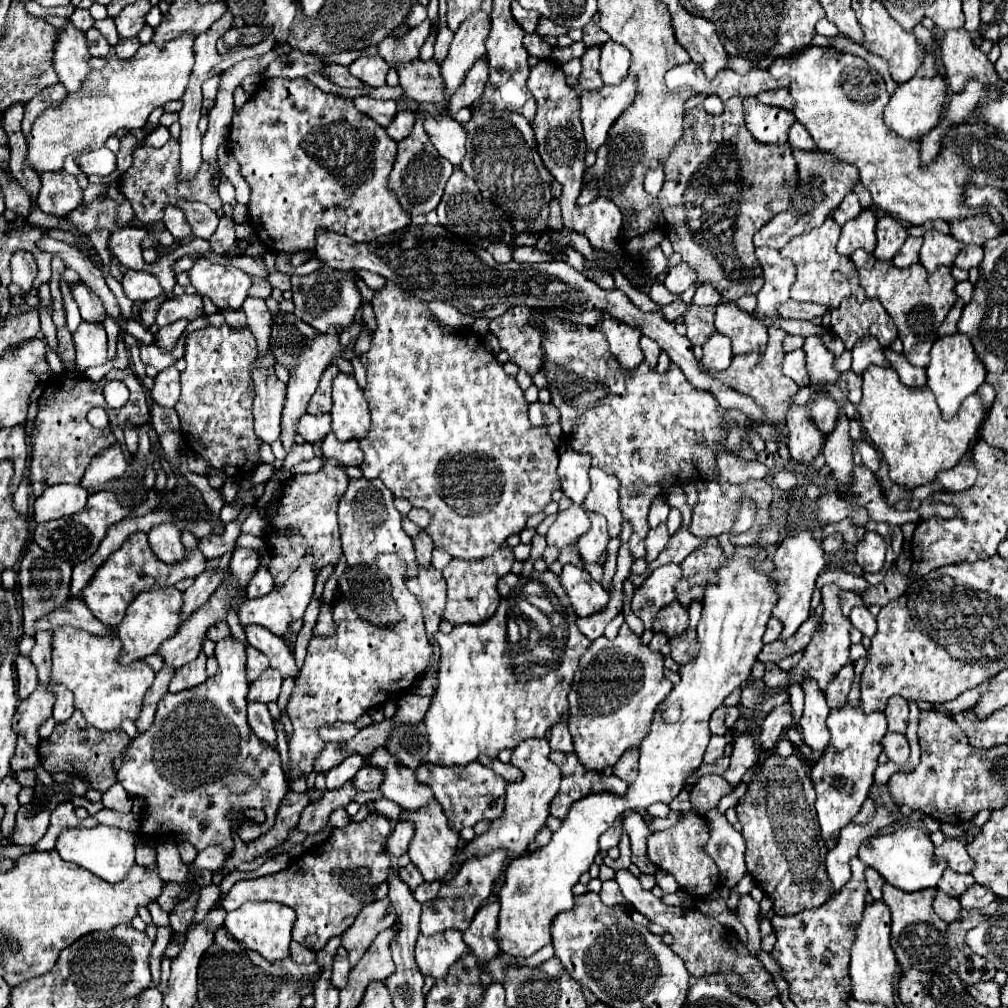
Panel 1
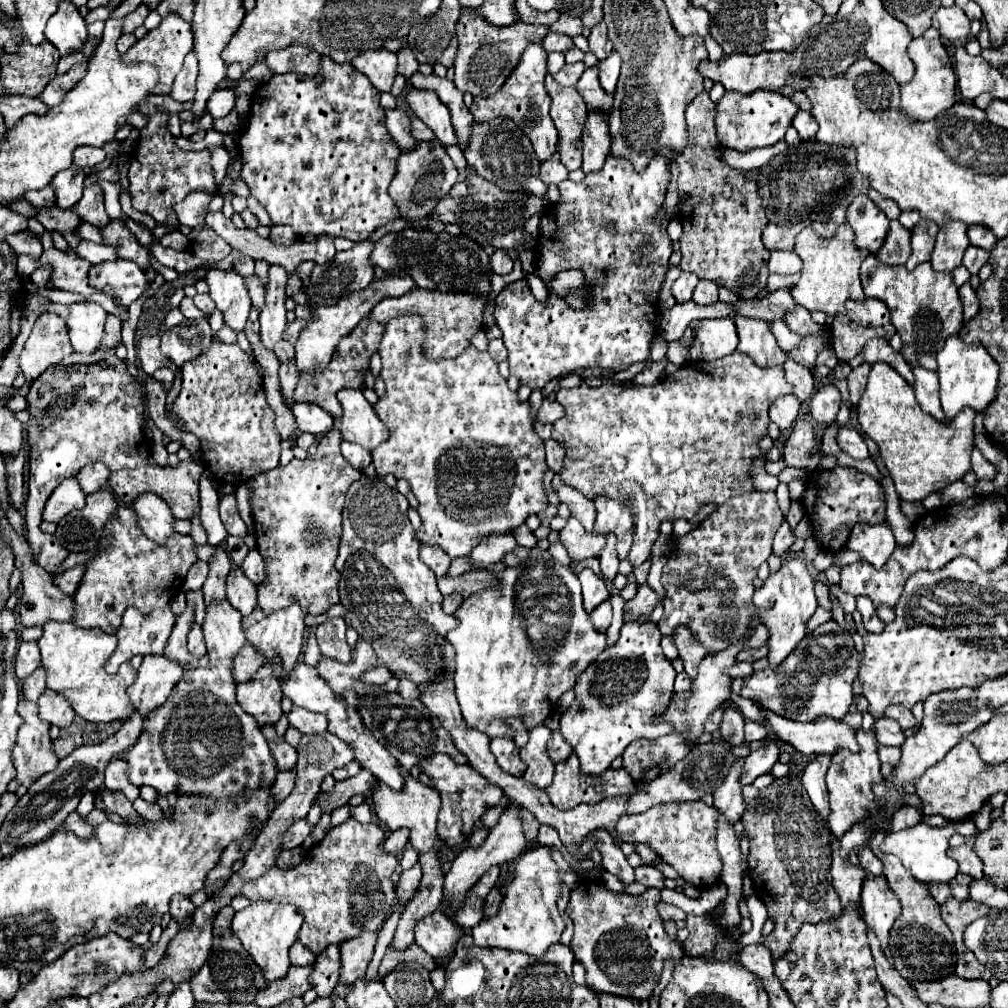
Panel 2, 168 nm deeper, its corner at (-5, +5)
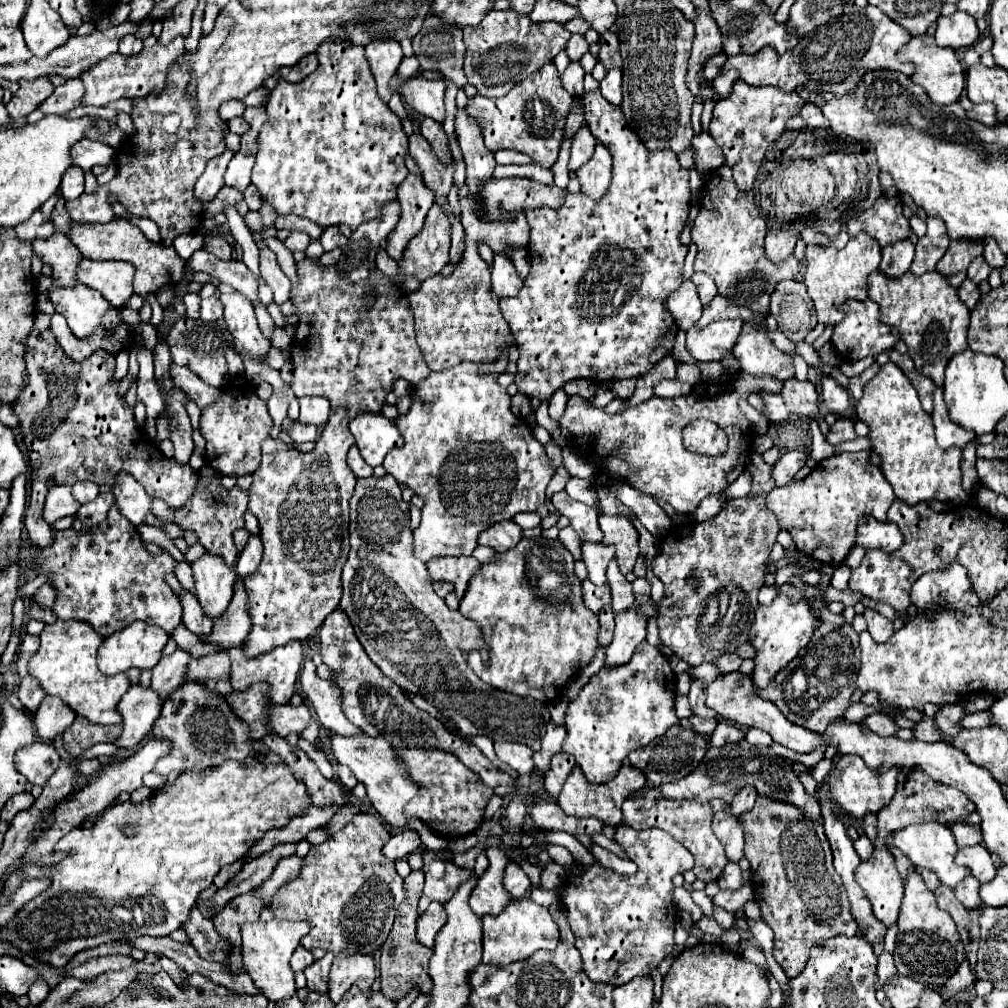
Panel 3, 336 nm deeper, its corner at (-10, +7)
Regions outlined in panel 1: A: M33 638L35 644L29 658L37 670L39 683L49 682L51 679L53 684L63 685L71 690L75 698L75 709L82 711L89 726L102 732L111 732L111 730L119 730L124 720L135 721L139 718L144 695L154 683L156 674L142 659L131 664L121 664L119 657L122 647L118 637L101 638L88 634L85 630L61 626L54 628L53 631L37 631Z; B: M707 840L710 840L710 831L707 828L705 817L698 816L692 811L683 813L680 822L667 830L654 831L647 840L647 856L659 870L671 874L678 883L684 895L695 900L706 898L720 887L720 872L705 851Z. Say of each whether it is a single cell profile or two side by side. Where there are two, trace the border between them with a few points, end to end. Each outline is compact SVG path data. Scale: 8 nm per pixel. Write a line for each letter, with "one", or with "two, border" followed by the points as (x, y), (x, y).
A: two, border (53, 631), (50, 661), (51, 678)
B: one

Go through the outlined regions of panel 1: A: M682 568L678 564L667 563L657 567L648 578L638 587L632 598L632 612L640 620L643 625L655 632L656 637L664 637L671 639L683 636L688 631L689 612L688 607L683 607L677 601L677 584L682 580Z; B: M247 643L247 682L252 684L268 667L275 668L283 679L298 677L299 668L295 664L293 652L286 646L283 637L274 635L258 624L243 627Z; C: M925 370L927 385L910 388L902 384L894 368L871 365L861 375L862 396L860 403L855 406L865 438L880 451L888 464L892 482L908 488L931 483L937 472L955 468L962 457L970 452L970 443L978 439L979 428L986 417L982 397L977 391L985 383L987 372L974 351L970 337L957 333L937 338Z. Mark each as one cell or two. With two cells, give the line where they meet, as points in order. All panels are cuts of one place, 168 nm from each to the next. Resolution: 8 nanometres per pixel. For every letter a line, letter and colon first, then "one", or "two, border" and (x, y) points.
A: two, border (676, 600), (674, 599), (667, 603), (653, 616), (651, 629)
B: two, border (246, 644), (252, 645), (261, 651), (269, 661), (270, 666)
C: two, border (927, 384), (940, 413), (946, 419), (955, 414), (961, 402), (968, 395), (976, 393)

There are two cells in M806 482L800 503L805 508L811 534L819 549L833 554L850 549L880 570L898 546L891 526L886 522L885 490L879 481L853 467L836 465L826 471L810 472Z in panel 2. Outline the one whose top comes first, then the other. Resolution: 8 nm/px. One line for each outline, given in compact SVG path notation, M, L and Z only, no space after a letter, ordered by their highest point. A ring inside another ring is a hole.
M836 465L826 471L813 471L807 475L807 486L801 505L811 525L811 534L819 549L825 553L840 554L845 550L850 530L857 523L878 525L886 522L885 490L871 475L853 467Z
M857 523L850 530L845 549L859 553L863 560L880 570L898 547L891 526L887 523L870 525Z

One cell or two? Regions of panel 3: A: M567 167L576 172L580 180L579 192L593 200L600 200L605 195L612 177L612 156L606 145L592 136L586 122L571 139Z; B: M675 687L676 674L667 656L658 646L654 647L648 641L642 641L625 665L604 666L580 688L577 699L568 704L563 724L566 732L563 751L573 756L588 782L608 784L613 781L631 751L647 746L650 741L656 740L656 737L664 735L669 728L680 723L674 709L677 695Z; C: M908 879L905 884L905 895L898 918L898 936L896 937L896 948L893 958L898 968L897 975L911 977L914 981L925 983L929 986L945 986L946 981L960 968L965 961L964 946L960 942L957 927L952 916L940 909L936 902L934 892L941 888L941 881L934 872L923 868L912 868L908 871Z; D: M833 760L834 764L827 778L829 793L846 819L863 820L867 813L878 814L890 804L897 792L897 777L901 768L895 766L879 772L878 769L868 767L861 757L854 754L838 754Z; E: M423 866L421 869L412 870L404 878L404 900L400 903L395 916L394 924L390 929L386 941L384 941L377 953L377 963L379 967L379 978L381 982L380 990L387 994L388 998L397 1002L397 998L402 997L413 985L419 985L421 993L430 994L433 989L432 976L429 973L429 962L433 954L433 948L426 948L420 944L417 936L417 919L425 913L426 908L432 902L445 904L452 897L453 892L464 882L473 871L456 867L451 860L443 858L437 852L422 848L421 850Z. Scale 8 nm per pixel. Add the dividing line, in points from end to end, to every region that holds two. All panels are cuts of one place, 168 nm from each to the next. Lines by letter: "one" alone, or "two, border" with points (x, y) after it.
A: two, border (597, 141), (590, 158), (575, 171)
B: one
C: two, border (916, 868), (915, 871), (921, 877), (923, 883), (933, 892)
D: one
E: two, border (421, 868), (424, 884), (416, 908), (416, 912), (419, 915)

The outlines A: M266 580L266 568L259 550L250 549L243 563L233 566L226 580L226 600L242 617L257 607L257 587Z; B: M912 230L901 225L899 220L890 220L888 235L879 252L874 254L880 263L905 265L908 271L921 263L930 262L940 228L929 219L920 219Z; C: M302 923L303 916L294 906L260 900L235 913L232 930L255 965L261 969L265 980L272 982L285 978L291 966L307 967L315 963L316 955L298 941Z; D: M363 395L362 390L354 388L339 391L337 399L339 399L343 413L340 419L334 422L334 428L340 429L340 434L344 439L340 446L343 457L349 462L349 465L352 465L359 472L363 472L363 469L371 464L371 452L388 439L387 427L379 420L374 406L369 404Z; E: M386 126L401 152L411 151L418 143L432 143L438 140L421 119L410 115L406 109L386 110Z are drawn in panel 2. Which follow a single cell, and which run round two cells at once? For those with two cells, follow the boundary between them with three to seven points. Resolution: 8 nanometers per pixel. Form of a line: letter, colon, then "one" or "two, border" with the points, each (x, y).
A: two, border (239, 566), (242, 572), (255, 585)
B: two, border (912, 230), (910, 255), (904, 264)
C: two, border (297, 940), (288, 950), (291, 965)
D: two, border (344, 440), (356, 443), (370, 452)
E: two, border (411, 115), (409, 118), (411, 135), (418, 142)

